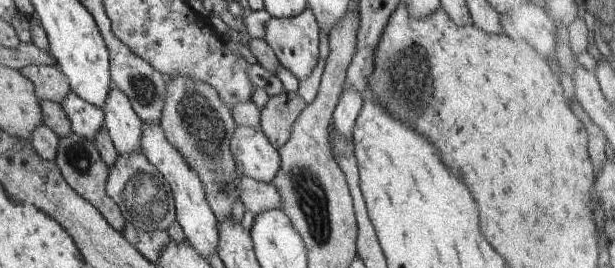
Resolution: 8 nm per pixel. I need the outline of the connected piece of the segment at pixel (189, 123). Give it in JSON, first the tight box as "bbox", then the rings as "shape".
{"bbox":[160,76,244,222],"shape":[[[177,76],[167,81],[166,102],[160,127],[166,140],[198,175],[206,202],[217,222],[226,222],[227,218],[232,217],[233,203],[241,200],[237,180],[244,176],[238,170],[231,151],[231,142],[238,127],[233,113],[221,101],[214,88],[195,81],[193,77]]]}

